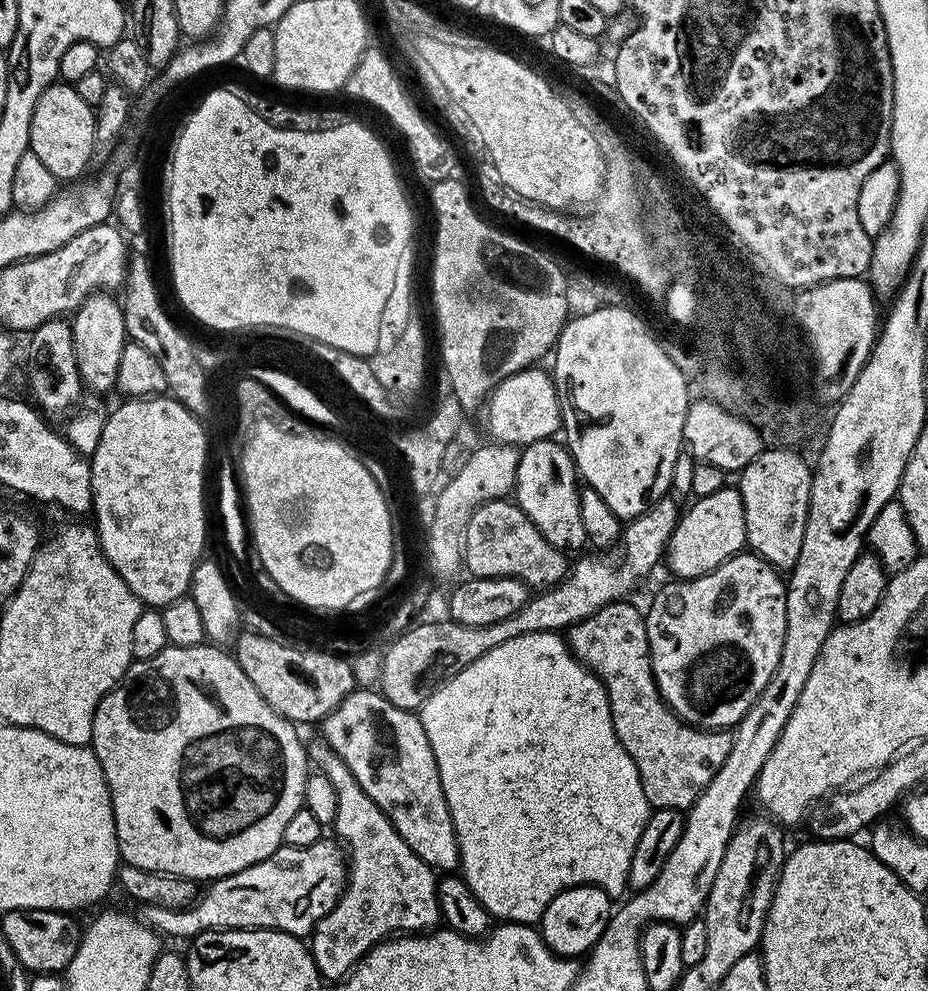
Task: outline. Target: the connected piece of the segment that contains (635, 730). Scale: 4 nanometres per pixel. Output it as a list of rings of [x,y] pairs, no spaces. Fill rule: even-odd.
[[[627,599],[615,600],[613,604],[607,604],[599,608],[594,614],[590,614],[590,618],[586,618],[582,622],[573,624],[566,632],[566,643],[573,656],[589,668],[597,678],[604,683],[604,689],[608,695],[610,702],[610,714],[614,722],[614,734],[618,738],[618,742],[626,750],[626,754],[630,754],[630,758],[634,758],[634,766],[638,766],[638,774],[642,778],[642,790],[646,794],[646,802],[649,809],[657,808],[678,808],[687,810],[692,807],[695,800],[700,797],[702,790],[706,790],[706,786],[710,782],[710,778],[714,778],[714,774],[718,774],[718,770],[722,766],[722,762],[726,762],[726,754],[730,754],[730,746],[732,745],[732,732],[728,730],[705,730],[703,728],[693,728],[692,725],[684,723],[680,717],[675,716],[668,708],[668,704],[661,698],[660,691],[656,685],[656,679],[652,673],[652,659],[648,653],[648,635],[646,634],[646,626],[644,625],[644,616],[635,608],[634,605],[628,604]]]

